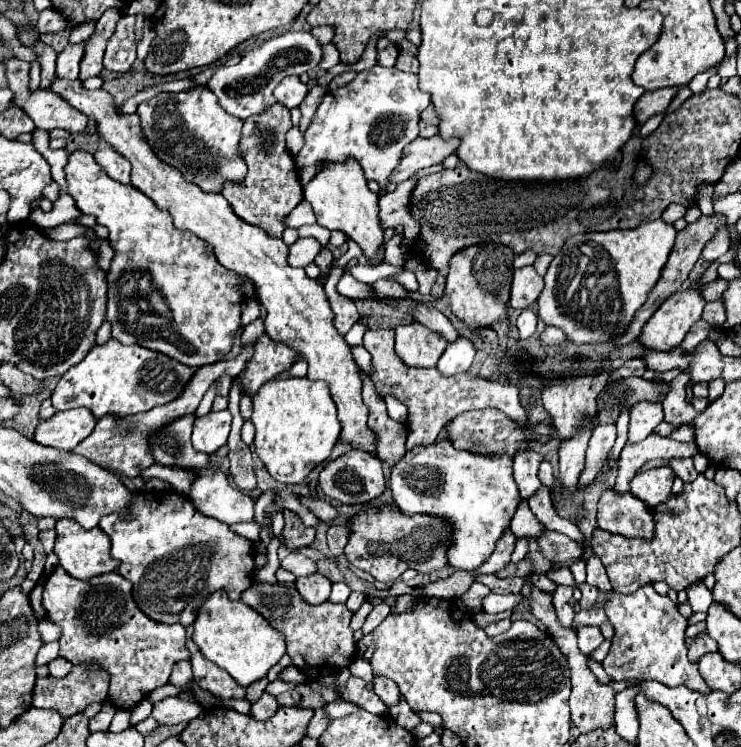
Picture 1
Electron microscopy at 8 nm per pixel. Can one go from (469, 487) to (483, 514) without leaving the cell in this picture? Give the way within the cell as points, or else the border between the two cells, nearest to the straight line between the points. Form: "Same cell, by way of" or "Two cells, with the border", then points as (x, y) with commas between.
Same cell, by way of (478, 501)

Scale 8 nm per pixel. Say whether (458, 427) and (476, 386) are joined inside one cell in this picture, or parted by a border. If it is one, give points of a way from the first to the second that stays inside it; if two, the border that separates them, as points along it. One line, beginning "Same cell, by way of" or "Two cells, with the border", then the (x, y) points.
Two cells, with the border (445, 428), (453, 418), (456, 418), (463, 412), (488, 407), (502, 410), (507, 416), (510, 416), (524, 427)

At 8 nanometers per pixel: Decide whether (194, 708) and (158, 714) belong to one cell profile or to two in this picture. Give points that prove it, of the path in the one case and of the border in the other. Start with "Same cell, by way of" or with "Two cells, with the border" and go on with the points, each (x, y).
Same cell, by way of (176, 709)

